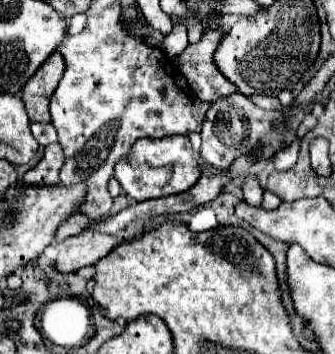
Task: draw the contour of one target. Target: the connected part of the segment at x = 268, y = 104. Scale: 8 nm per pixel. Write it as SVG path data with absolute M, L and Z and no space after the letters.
M253 96L251 102L255 102L263 110L275 110L281 106L281 102L277 98L269 98L269 96Z

